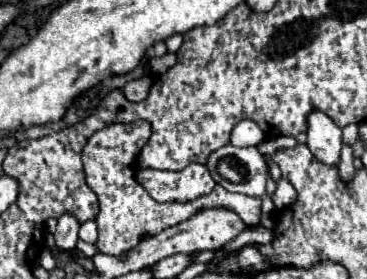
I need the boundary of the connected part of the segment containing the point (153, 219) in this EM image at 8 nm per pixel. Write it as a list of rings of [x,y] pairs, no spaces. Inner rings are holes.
[[[137,120],[131,124],[111,124],[99,132],[95,132],[85,148],[83,148],[83,166],[85,166],[85,176],[89,188],[97,194],[99,200],[99,214],[95,218],[99,226],[99,240],[97,248],[99,252],[107,256],[121,256],[135,248],[141,242],[143,234],[155,236],[161,230],[175,226],[187,218],[191,218],[195,212],[211,206],[225,206],[235,210],[241,220],[249,226],[255,228],[259,226],[261,220],[261,198],[249,198],[247,194],[231,194],[223,186],[215,186],[211,194],[201,196],[193,202],[171,202],[171,204],[161,204],[155,202],[145,188],[135,180],[135,158],[141,152],[141,148],[147,144],[151,136],[151,126],[145,120]]]

